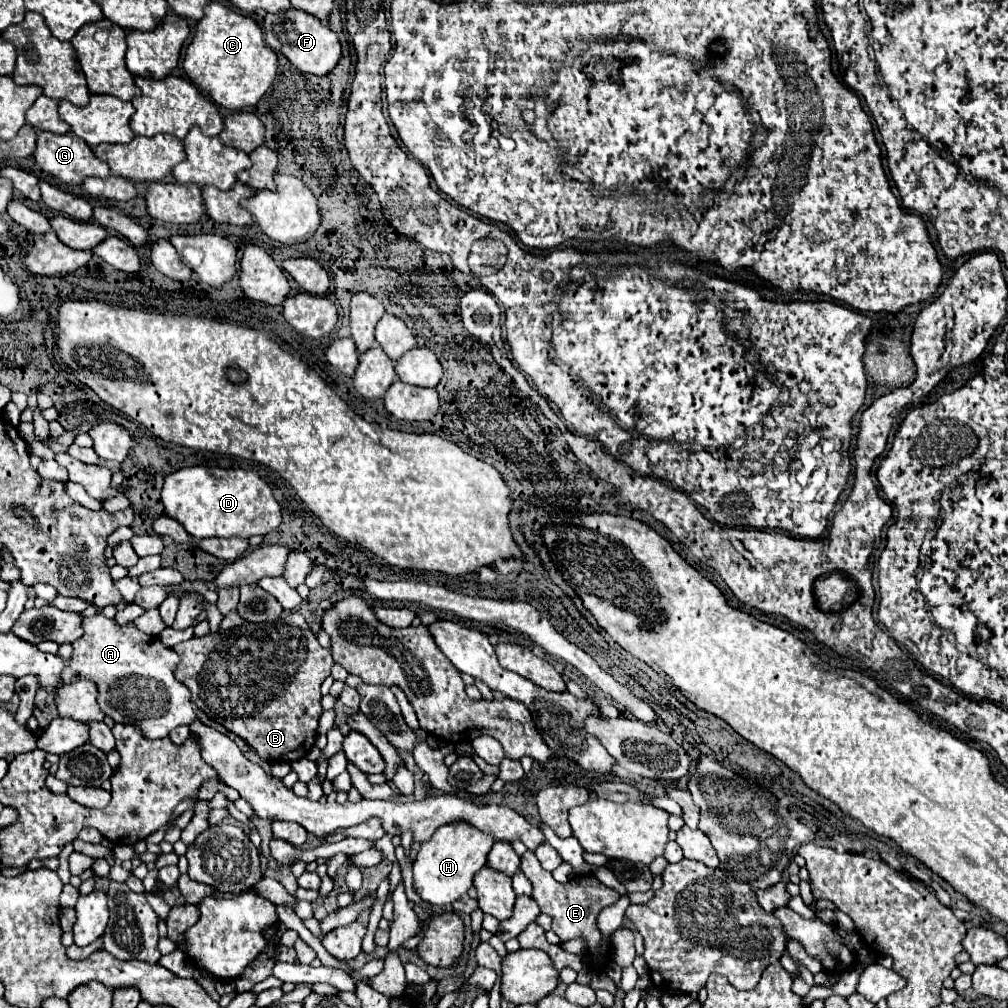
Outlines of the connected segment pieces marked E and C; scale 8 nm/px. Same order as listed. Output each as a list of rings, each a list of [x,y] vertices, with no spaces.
[[[526,851],[522,855],[522,865],[520,869],[526,873],[526,877],[532,881],[534,891],[532,899],[538,903],[540,911],[552,917],[552,931],[560,937],[560,941],[572,941],[582,937],[586,941],[586,959],[592,969],[598,969],[598,955],[608,953],[608,943],[600,941],[600,931],[598,931],[598,915],[604,907],[616,903],[620,899],[620,893],[606,887],[596,879],[596,875],[576,875],[566,883],[558,883],[552,873],[542,869],[538,863],[536,855],[532,851]]]
[[[208,3],[204,19],[198,21],[196,35],[186,47],[182,67],[206,97],[224,109],[236,111],[256,105],[270,89],[276,77],[278,59],[264,43],[262,31],[252,17],[240,15],[222,3]]]

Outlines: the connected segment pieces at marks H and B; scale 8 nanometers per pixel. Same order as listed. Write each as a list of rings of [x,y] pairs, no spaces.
[[[450,823],[440,827],[430,841],[422,843],[416,855],[412,867],[414,891],[430,905],[452,905],[472,887],[472,877],[486,865],[486,855],[492,849],[492,843],[492,835],[482,833],[466,823]]]
[[[300,613],[284,615],[274,623],[246,623],[230,631],[192,637],[186,643],[174,645],[172,649],[180,655],[174,677],[190,689],[196,707],[252,745],[260,759],[298,761],[314,747],[318,717],[322,713],[320,683],[330,675],[334,659],[330,649],[320,647],[316,635],[310,631]]]

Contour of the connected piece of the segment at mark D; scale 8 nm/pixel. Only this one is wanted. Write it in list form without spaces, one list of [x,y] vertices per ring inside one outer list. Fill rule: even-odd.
[[[182,467],[182,469],[178,469],[178,471],[174,471],[174,473],[170,473],[170,475],[166,475],[164,477],[164,487],[162,487],[162,495],[160,495],[160,501],[164,503],[164,513],[170,517],[170,519],[174,519],[174,521],[178,521],[192,537],[198,537],[198,539],[202,539],[202,537],[240,537],[240,539],[250,539],[252,535],[268,535],[270,531],[274,531],[274,529],[278,529],[278,525],[282,523],[282,515],[280,515],[280,505],[278,505],[278,501],[274,499],[274,495],[272,495],[272,489],[260,479],[260,475],[256,473],[256,471],[246,471],[246,469],[222,469],[222,467]]]

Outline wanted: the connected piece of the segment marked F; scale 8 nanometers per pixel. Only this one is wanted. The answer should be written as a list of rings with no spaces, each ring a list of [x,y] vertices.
[[[290,9],[290,11],[280,11],[278,15],[272,15],[272,13],[266,13],[264,17],[264,37],[266,37],[266,43],[286,55],[286,59],[300,71],[304,73],[312,73],[312,75],[326,75],[330,73],[338,59],[340,59],[340,41],[338,41],[338,35],[328,27],[324,25],[320,19],[314,19],[314,15],[308,15],[306,11],[300,11],[300,9]]]

